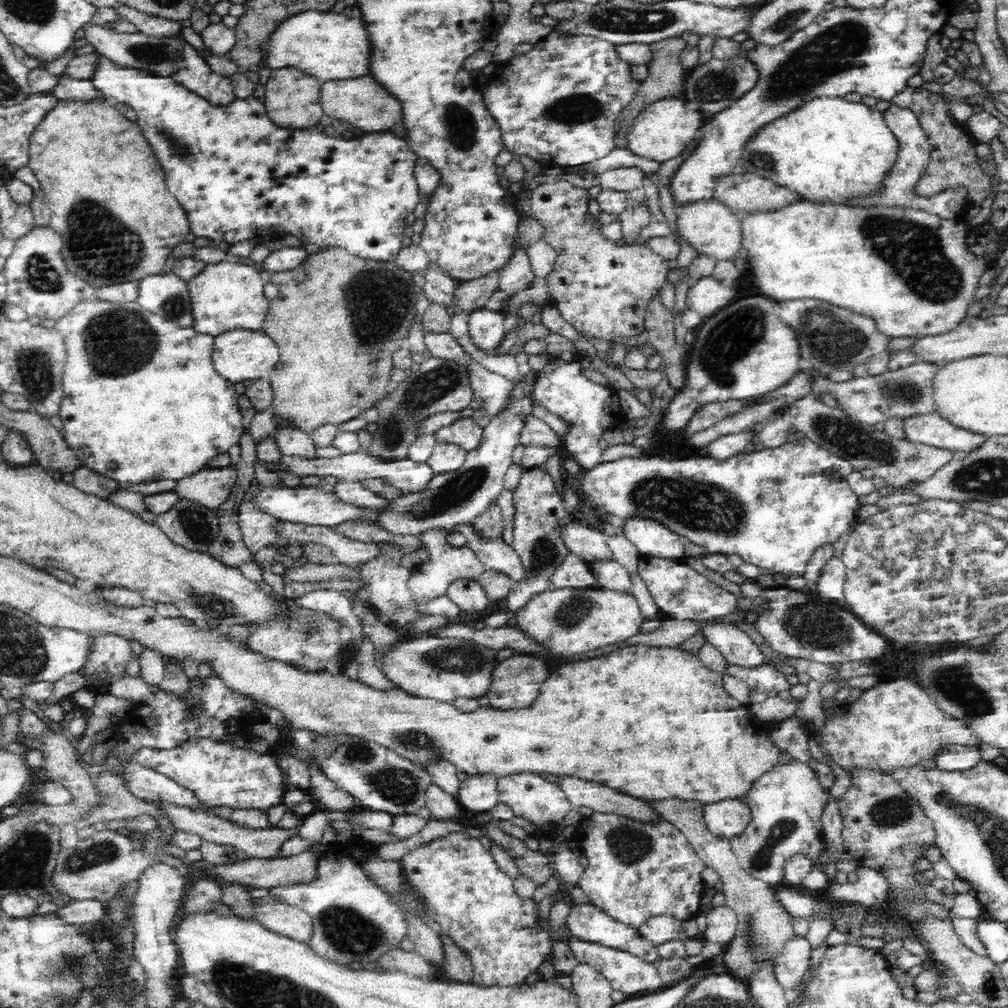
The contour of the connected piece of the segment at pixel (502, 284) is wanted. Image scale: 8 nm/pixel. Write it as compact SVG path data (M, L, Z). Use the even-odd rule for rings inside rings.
M519 247L512 254L510 262L501 270L496 282L496 290L511 297L528 288L532 281L532 265L527 249Z

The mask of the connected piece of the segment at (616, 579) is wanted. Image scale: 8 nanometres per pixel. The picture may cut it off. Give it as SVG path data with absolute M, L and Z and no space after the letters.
M614 557L586 560L586 563L590 567L590 573L596 577L596 582L600 588L631 592L630 575L628 575L626 568L620 565Z

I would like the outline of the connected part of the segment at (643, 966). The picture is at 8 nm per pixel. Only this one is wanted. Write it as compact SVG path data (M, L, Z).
M564 922L565 932L569 936L569 948L571 954L576 959L576 964L586 964L592 966L594 971L606 977L606 980L612 985L613 990L620 990L628 996L654 994L664 988L664 983L658 974L657 968L652 963L644 962L644 960L622 950L615 950L606 946L598 945L594 942L586 942L580 937L576 937L570 933L567 923Z

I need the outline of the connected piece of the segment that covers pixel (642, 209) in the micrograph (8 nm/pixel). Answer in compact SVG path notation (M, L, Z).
M636 190L625 193L627 198L626 208L618 215L618 222L621 225L622 244L634 245L640 230L650 224L652 212L646 205L646 195L643 190Z

